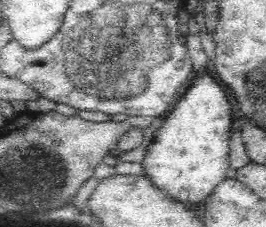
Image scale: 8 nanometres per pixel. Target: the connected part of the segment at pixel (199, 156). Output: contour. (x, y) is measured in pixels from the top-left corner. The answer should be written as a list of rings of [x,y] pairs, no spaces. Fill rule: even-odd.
[[[196,75],[157,129],[141,161],[143,177],[179,204],[205,202],[229,169],[232,111],[224,91],[209,75]]]

